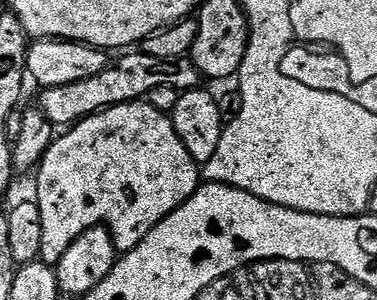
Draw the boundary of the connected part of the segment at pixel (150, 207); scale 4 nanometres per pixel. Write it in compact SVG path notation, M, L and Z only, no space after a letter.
M135 100L129 104L119 104L113 108L95 112L93 116L86 116L83 120L71 125L65 132L68 132L65 136L57 135L53 139L52 144L42 158L40 167L34 173L34 179L36 179L34 199L38 210L42 210L42 250L40 251L40 260L43 263L55 266L62 258L62 254L66 254L66 250L70 250L74 238L86 234L86 230L101 226L107 228L112 236L112 241L116 244L117 253L130 254L144 240L148 239L148 236L164 222L167 216L172 215L174 210L178 210L182 206L182 202L190 199L202 183L201 165L197 164L194 158L190 158L190 150L186 150L186 146L182 146L182 138L178 138L178 134L174 130L171 115L166 112L160 112L152 104L144 100Z

